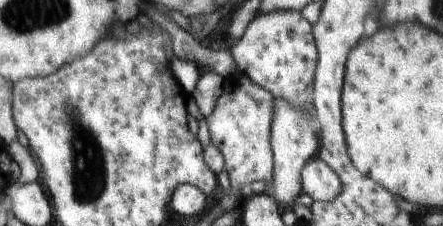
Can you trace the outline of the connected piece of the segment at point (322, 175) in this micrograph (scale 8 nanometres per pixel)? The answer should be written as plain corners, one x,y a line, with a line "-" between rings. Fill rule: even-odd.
319,158
307,162
302,171
302,193
313,201
331,202
341,194
341,190
343,190
341,178
333,168

